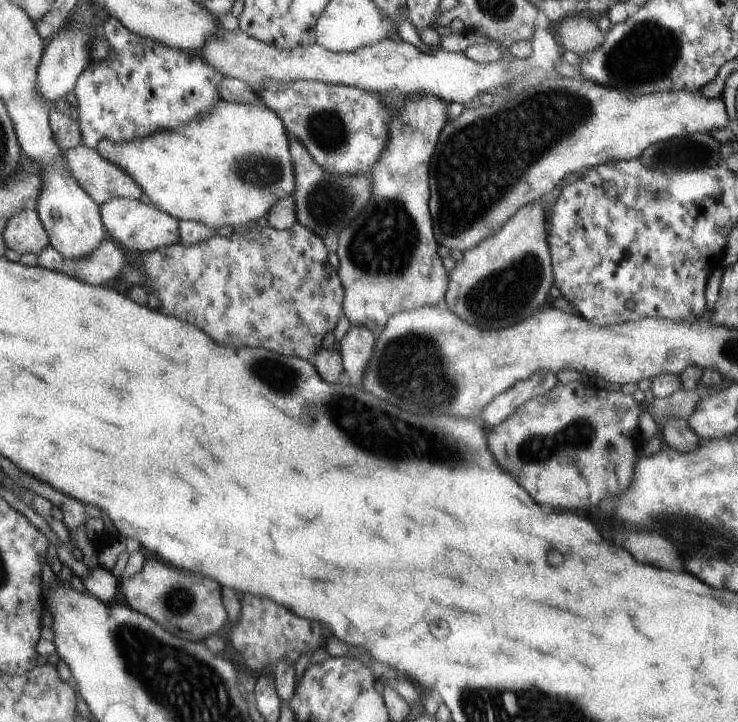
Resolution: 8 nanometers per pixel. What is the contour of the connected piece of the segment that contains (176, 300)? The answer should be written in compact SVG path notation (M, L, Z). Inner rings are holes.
M300 223L292 225L286 230L277 231L270 225L267 227L261 227L258 224L254 224L250 231L244 233L235 233L230 236L220 237L214 235L209 239L203 240L195 245L183 245L179 242L144 253L141 256L136 257L136 262L142 265L150 280L146 280L144 284L148 285L153 292L156 292L162 300L162 312L168 314L168 316L176 316L180 320L186 320L194 326L198 326L200 330L204 330L208 336L212 336L216 342L224 344L224 346L234 346L234 348L240 348L240 346L250 346L250 348L266 348L266 350L272 350L272 352L278 352L282 356L300 357L305 361L312 360L314 354L316 354L322 347L322 338L326 332L334 330L336 328L338 319L344 316L343 300L344 291L342 283L337 276L337 270L334 269L328 263L328 251L323 243L323 238L314 234L311 230L308 230ZM256 306L258 306L258 332L256 332L256 324L254 324L254 318L256 316Z

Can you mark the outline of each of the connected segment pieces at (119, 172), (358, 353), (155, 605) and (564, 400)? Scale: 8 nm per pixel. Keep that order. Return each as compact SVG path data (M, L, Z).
M80 145L64 151L63 159L72 178L97 205L112 198L140 199L143 190L120 167L102 158L98 151Z
M351 325L340 342L339 353L352 385L362 386L363 374L374 352L376 336L362 325Z
M147 554L138 574L119 581L120 590L130 608L151 618L178 638L203 643L228 622L228 615L222 604L221 584L216 584L214 580L199 574L173 567L156 556Z
M554 381L550 392L524 401L504 422L488 430L487 445L499 467L508 472L538 504L562 510L570 510L572 504L572 510L586 510L586 506L598 506L602 500L618 496L630 488L636 460L645 444L638 429L638 417L644 410L650 412L659 425L666 419L686 420L694 412L696 403L709 393L711 391L702 387L692 390L680 388L666 398L639 403L621 390L608 391L580 381L566 384Z

